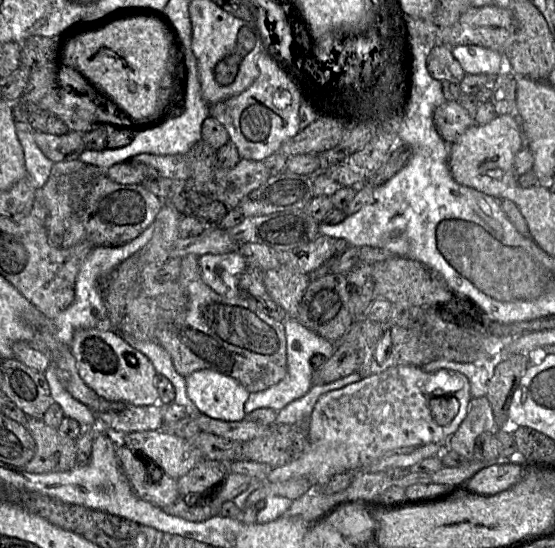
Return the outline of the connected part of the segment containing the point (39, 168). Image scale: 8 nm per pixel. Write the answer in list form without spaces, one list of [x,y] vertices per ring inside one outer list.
[[[16,122],[18,139],[23,147],[27,175],[33,181],[37,190],[47,182],[54,162],[51,161],[38,147],[32,127],[24,123]]]

